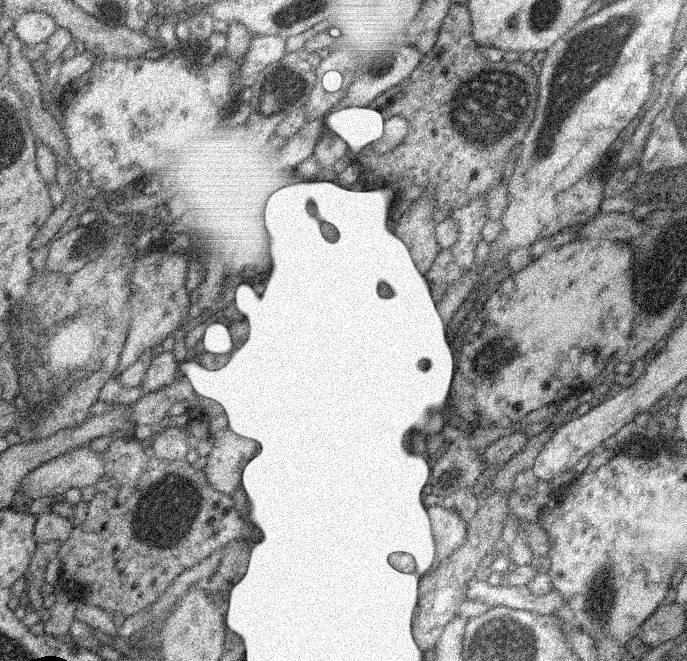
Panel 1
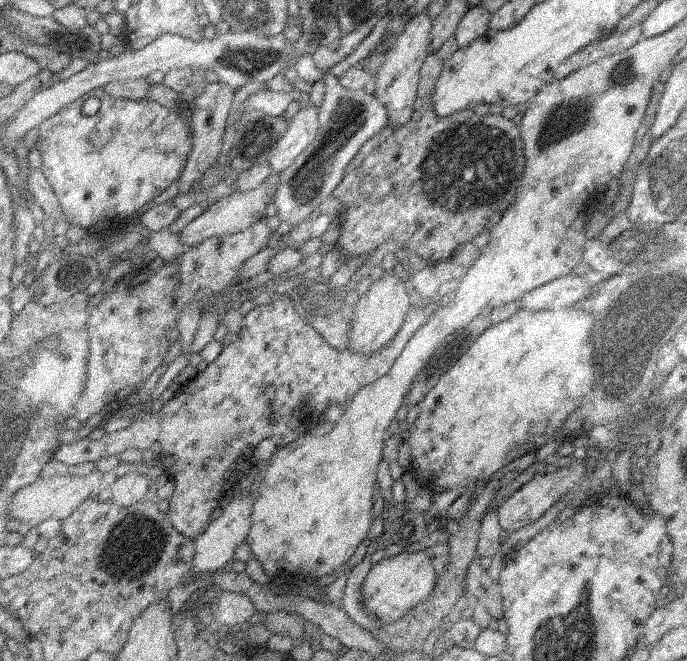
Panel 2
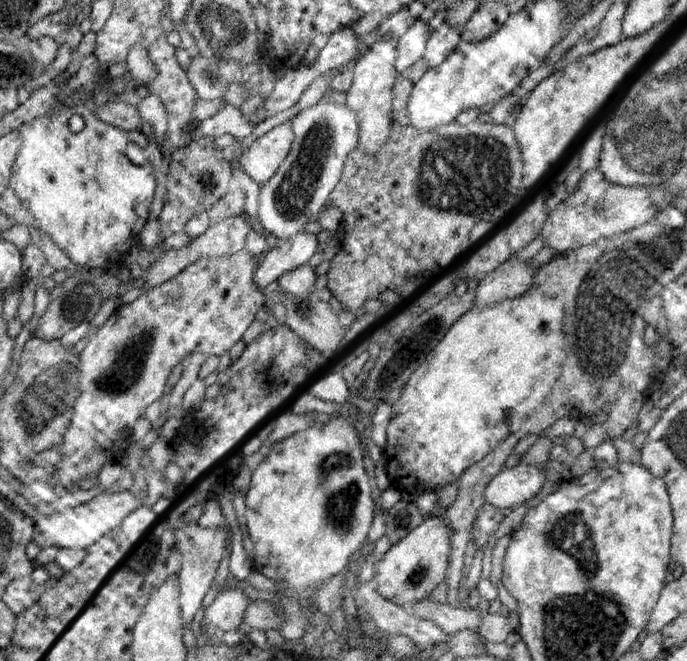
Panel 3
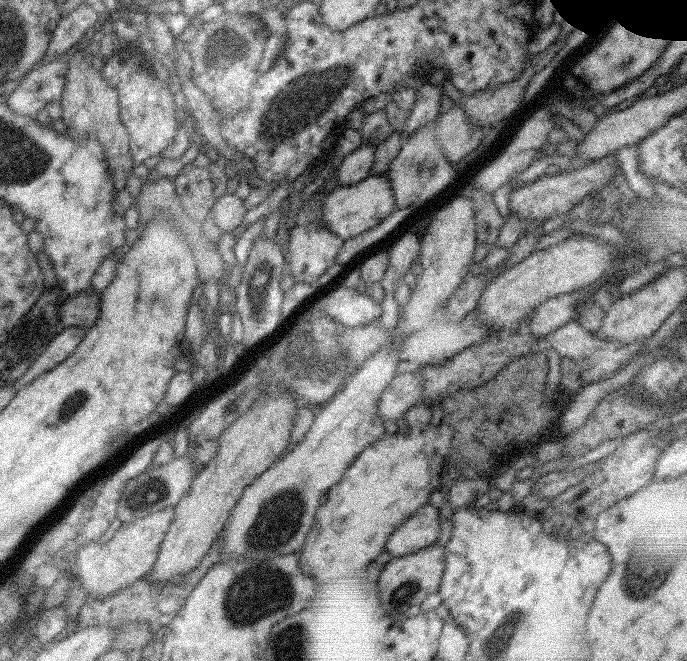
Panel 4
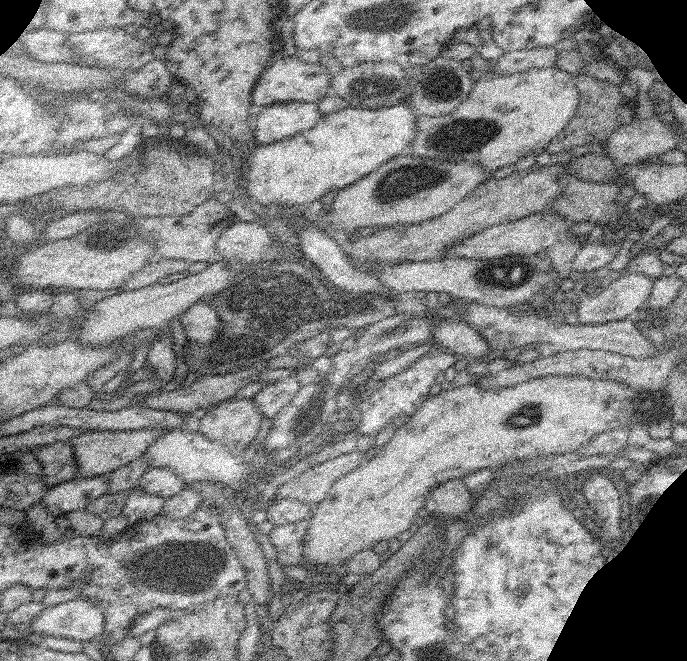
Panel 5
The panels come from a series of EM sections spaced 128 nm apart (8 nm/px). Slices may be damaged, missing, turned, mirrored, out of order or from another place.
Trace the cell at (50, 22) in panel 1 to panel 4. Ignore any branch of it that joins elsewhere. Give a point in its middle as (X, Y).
(65, 188)

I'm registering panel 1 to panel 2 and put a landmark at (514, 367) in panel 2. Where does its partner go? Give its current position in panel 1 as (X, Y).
(544, 310)

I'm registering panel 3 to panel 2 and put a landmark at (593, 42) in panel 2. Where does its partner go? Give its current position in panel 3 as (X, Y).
(577, 39)

